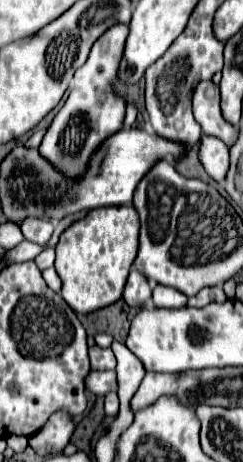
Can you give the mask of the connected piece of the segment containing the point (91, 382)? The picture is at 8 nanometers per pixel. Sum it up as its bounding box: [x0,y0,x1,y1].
[87,371,117,395]

